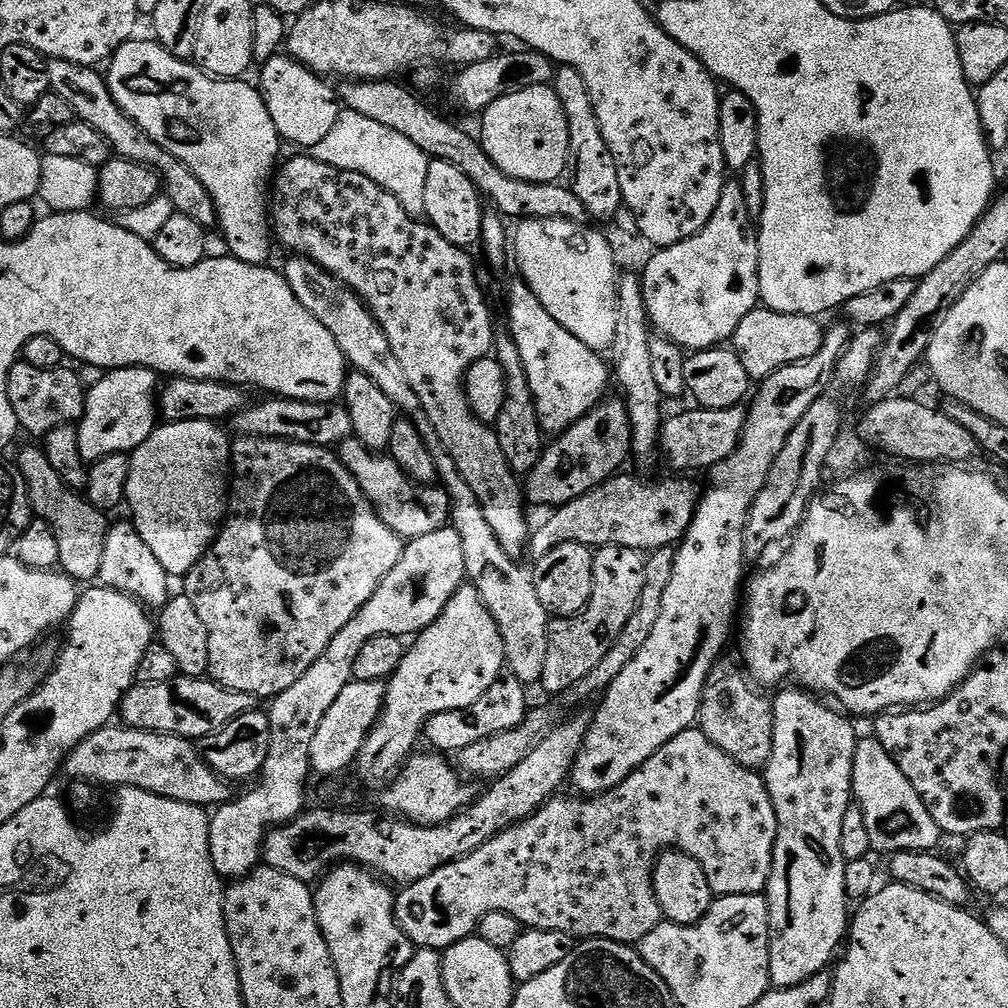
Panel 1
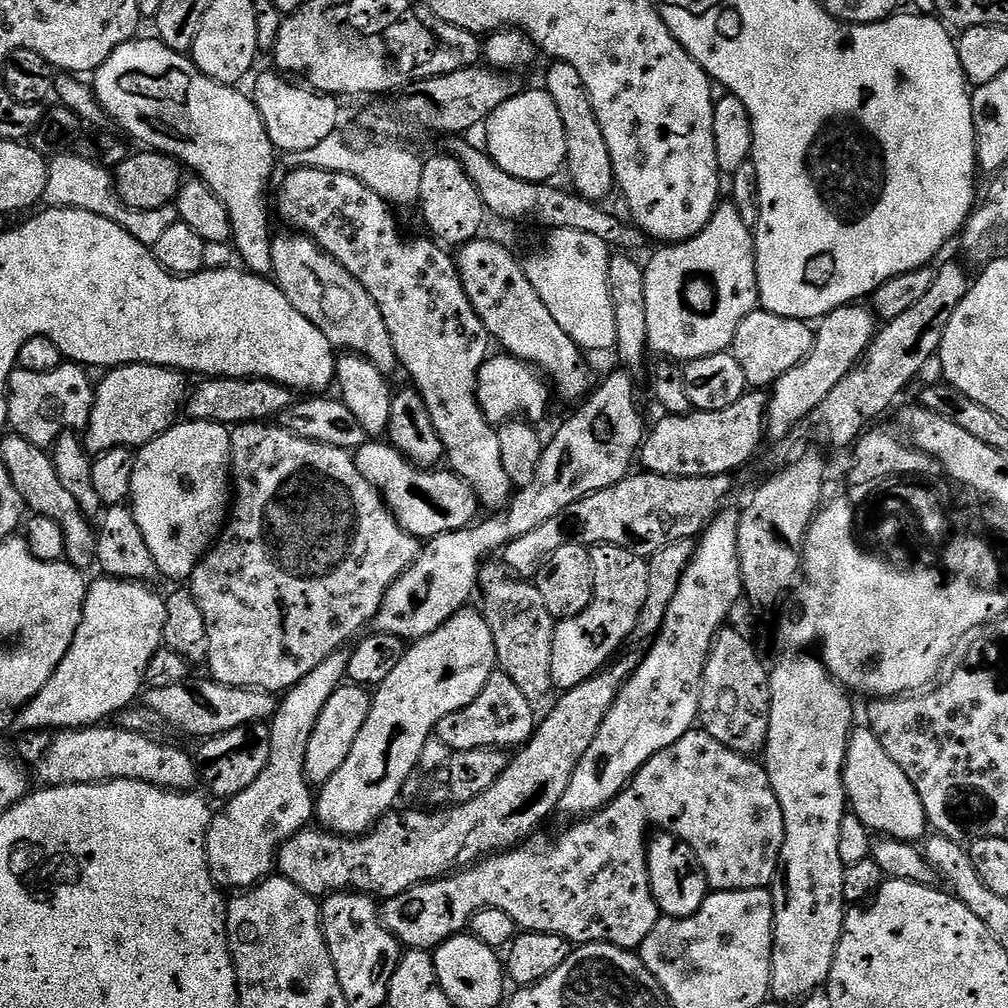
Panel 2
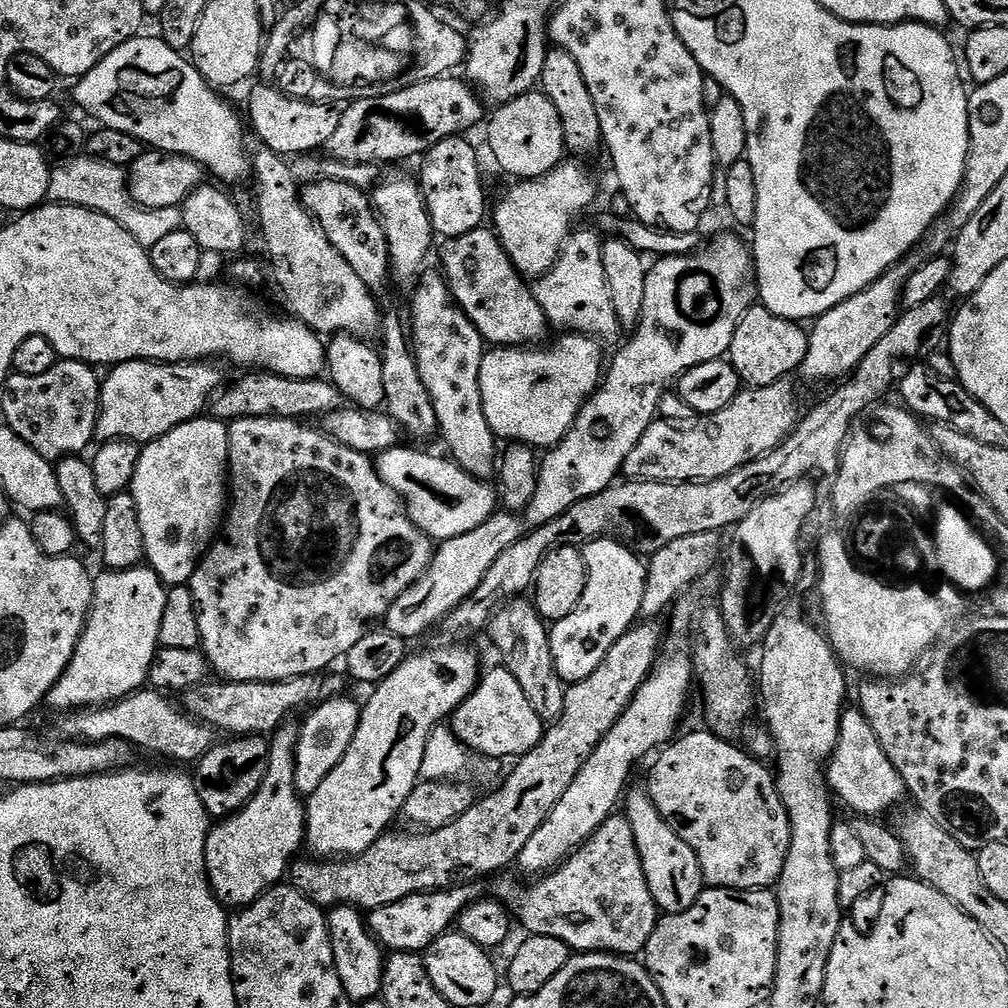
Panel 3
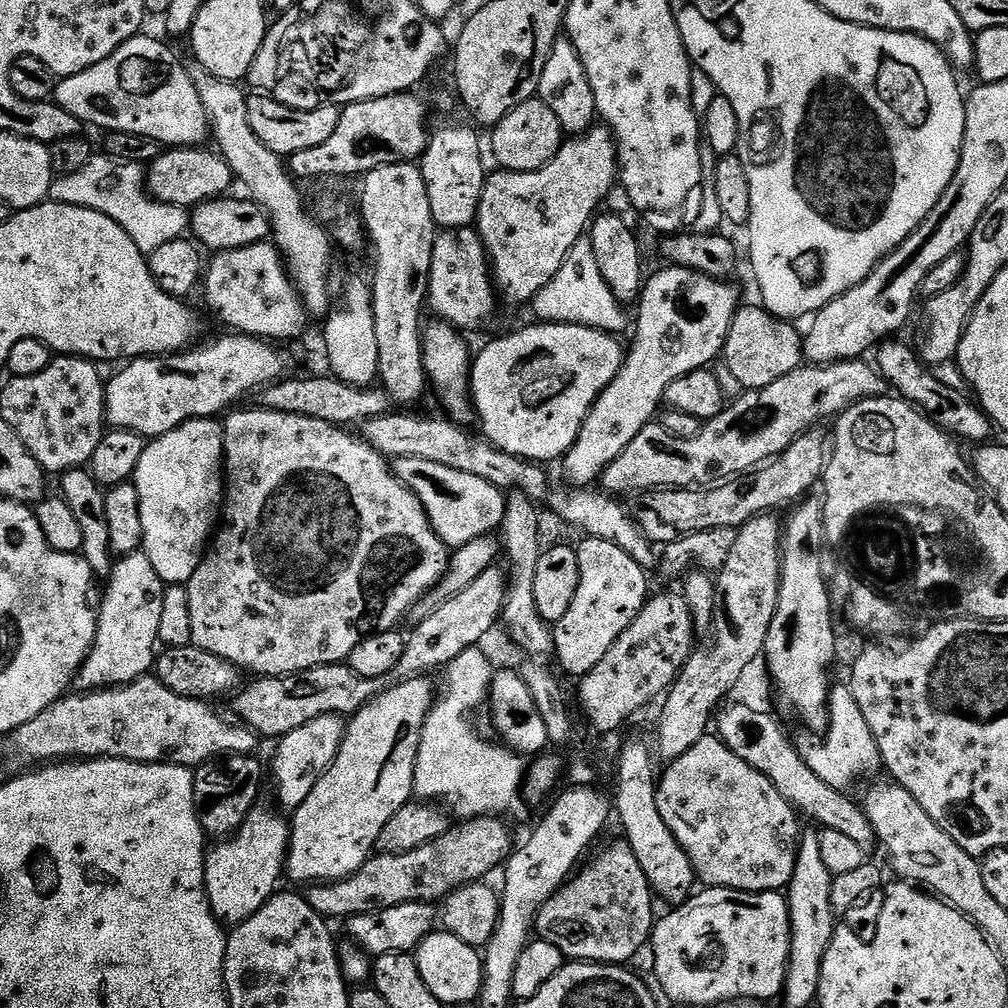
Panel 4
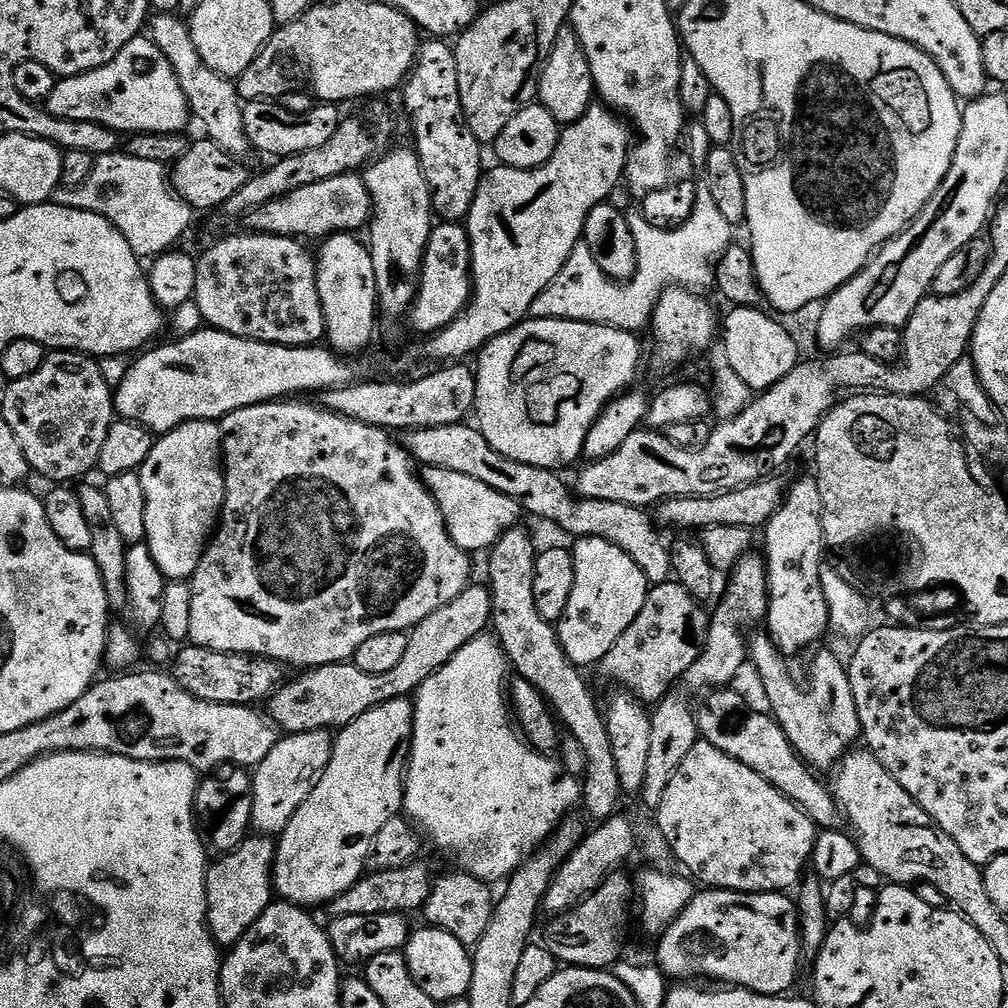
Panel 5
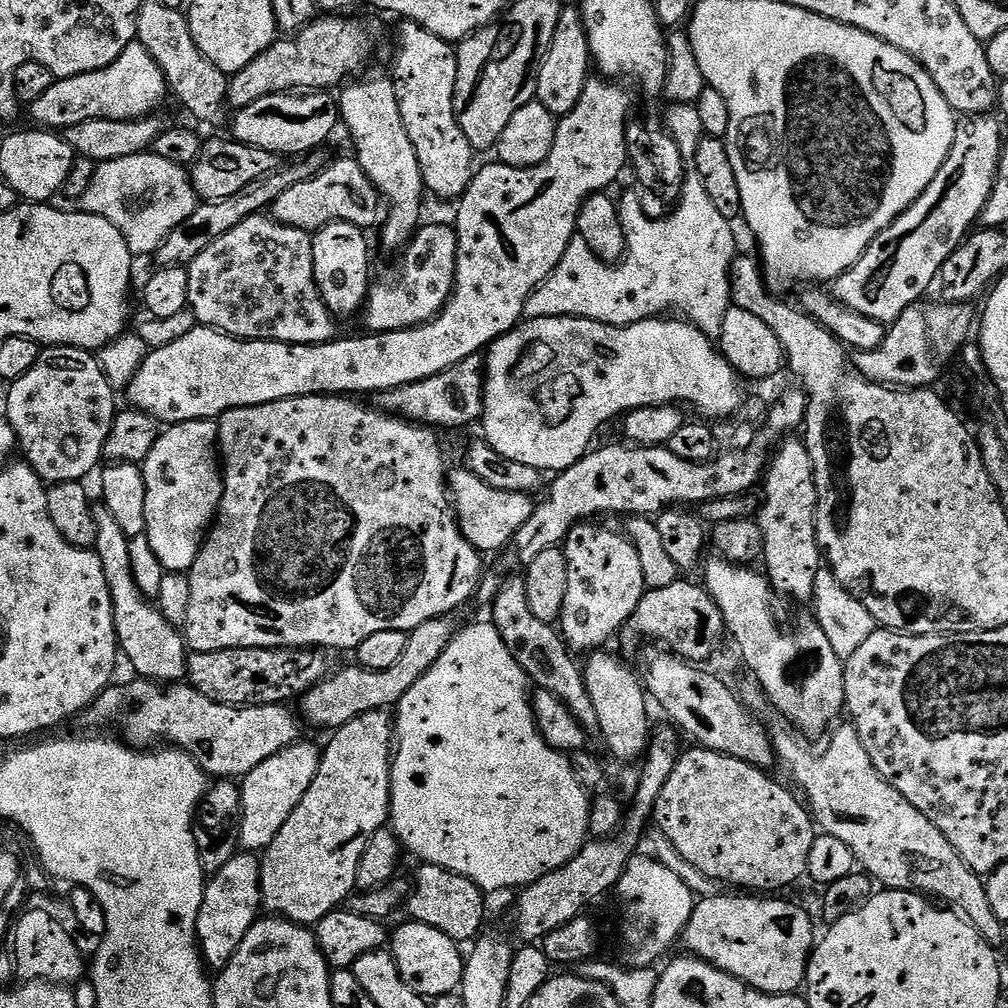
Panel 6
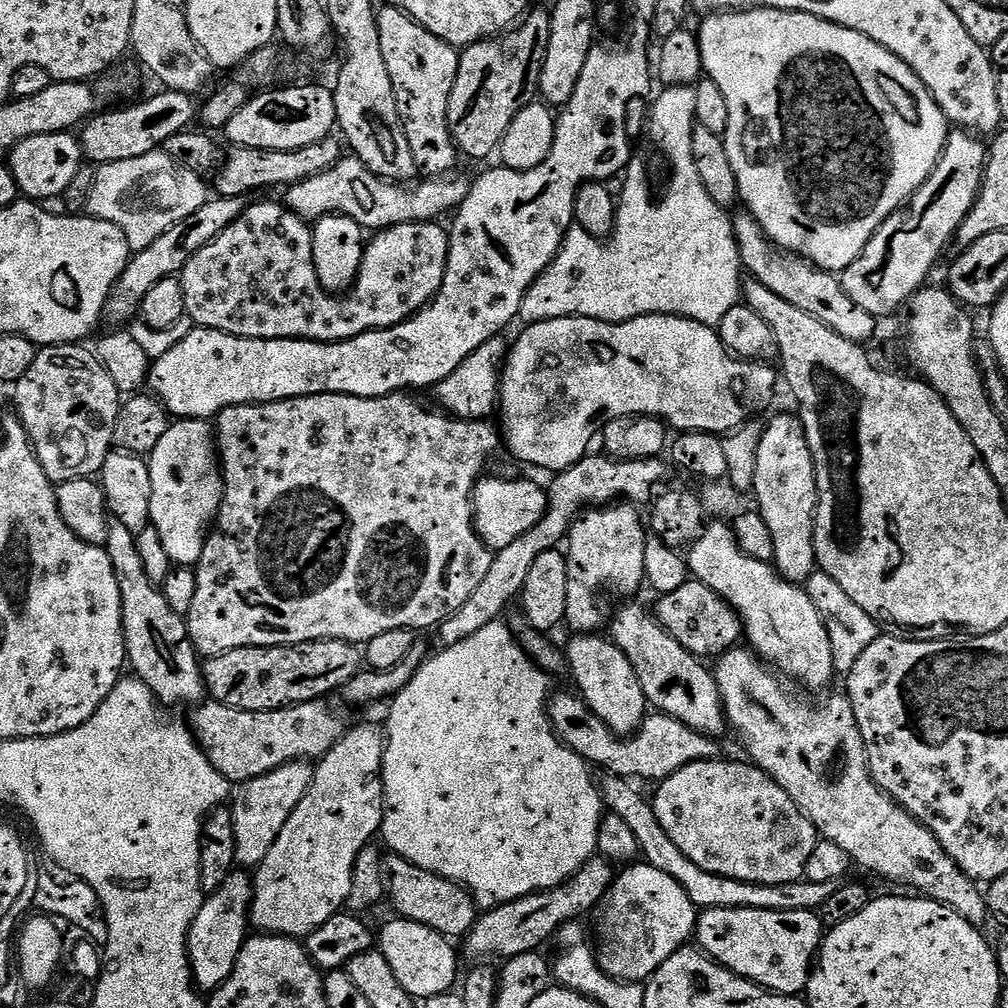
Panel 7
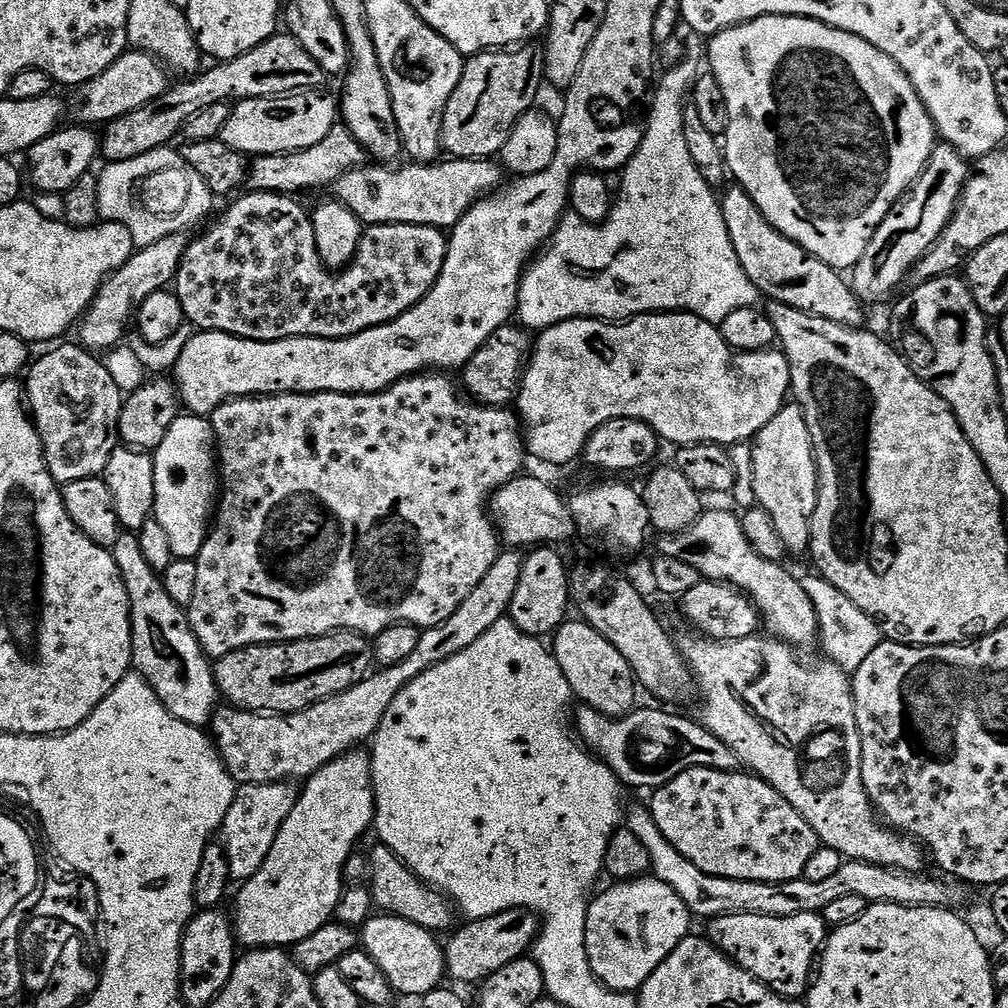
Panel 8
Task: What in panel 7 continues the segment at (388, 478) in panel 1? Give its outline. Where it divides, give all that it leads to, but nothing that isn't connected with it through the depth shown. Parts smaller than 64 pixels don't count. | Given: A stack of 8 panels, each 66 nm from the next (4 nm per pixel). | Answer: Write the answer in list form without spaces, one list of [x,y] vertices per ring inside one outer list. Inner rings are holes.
[[[485,475],[472,491],[472,522],[476,525],[480,541],[493,550],[510,546],[510,542],[526,534],[526,530],[534,530],[548,509],[548,493],[534,481],[523,478],[506,480],[496,476]]]

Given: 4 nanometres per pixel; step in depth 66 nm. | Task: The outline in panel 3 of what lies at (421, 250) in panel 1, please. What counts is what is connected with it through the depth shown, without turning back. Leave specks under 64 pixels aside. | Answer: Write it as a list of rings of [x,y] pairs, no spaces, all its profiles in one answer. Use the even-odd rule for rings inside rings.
[[[315,180],[303,185],[302,199],[305,210],[316,219],[326,238],[334,242],[334,250],[354,266],[354,274],[358,274],[368,288],[379,290],[384,283],[389,283],[390,265],[384,226],[365,189],[337,180]],[[425,271],[415,285],[416,293],[412,296],[412,320],[410,316],[410,339],[412,350],[416,354],[418,362],[418,374],[422,374],[422,383],[434,402],[434,414],[438,418],[438,432],[448,443],[447,451],[451,459],[459,464],[462,470],[466,470],[472,476],[487,481],[488,475],[495,473],[498,468],[498,438],[492,433],[492,427],[486,422],[486,410],[482,410],[482,390],[480,389],[480,371],[482,370],[482,358],[486,351],[486,341],[482,334],[466,318],[466,314],[456,304],[452,297],[452,291],[439,271]]]

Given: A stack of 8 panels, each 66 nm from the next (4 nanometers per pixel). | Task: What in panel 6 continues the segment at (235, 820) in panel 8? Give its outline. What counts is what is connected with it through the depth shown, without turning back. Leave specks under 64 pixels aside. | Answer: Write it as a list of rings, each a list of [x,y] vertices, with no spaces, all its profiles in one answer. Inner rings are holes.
[[[297,742],[262,762],[262,766],[254,766],[250,774],[242,777],[240,793],[242,794],[242,814],[238,844],[243,851],[253,854],[263,853],[278,838],[278,830],[286,826],[286,818],[294,814],[298,802],[306,798],[306,790],[310,790],[310,782],[318,774],[318,766],[322,755],[319,747]]]

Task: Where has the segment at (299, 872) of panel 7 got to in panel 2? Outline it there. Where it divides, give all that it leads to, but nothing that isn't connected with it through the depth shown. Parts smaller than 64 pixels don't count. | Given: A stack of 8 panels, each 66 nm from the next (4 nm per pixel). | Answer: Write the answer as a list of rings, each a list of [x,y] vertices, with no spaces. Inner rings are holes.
[[[472,606],[461,608],[460,611],[453,614],[445,624],[438,626],[438,630],[434,630],[429,636],[423,636],[421,640],[409,643],[402,662],[398,662],[398,667],[388,675],[386,682],[382,682],[375,689],[372,696],[372,709],[366,718],[366,726],[362,726],[362,730],[358,730],[358,738],[354,738],[354,746],[350,746],[350,754],[346,754],[346,762],[342,762],[342,766],[338,770],[334,770],[334,774],[328,781],[319,785],[318,795],[314,800],[315,819],[325,829],[331,830],[341,836],[351,836],[353,838],[363,836],[377,820],[381,820],[387,812],[393,811],[397,807],[396,799],[399,798],[400,791],[404,788],[404,783],[411,778],[412,771],[417,771],[420,763],[420,755],[422,754],[422,746],[426,746],[428,739],[435,733],[438,722],[442,722],[442,718],[446,718],[446,714],[470,706],[470,702],[474,702],[474,698],[478,698],[478,694],[482,694],[482,690],[487,686],[488,680],[493,672],[497,671],[497,668],[494,634],[491,633],[490,626],[484,620],[482,612],[475,607],[472,609]]]

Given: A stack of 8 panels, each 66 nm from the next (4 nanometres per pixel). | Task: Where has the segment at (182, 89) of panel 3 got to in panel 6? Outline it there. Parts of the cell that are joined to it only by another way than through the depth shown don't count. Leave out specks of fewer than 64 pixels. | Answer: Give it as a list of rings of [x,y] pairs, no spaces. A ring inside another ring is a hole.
[[[133,42],[122,50],[122,54],[118,54],[114,63],[102,70],[78,74],[65,80],[57,79],[56,84],[50,86],[42,98],[38,98],[38,102],[31,104],[30,112],[36,123],[33,125],[41,129],[67,130],[75,124],[87,124],[89,120],[140,120],[153,115],[164,96],[166,85],[158,62],[150,58],[146,46]]]

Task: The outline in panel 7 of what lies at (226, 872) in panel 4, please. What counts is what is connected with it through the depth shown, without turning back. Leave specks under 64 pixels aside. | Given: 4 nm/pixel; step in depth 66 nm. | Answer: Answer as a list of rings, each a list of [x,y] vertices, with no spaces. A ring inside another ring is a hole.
[[[233,871],[232,876],[226,878],[226,882],[222,882],[222,886],[218,886],[218,890],[205,895],[204,905],[198,910],[198,918],[194,918],[194,922],[190,926],[190,934],[188,935],[188,961],[192,967],[193,985],[201,993],[211,994],[217,988],[222,987],[226,982],[226,978],[230,978],[230,974],[234,970],[234,962],[238,962],[238,954],[242,950],[244,941],[250,935],[252,881],[253,877],[247,871]]]

